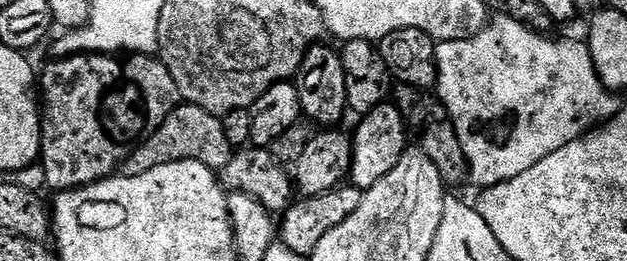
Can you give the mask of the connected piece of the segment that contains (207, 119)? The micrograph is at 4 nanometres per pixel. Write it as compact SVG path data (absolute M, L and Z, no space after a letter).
M182 103L172 110L168 119L164 119L164 123L151 137L133 150L128 166L130 165L131 174L144 175L144 171L152 171L152 167L160 167L164 163L196 159L212 170L221 171L229 163L231 156L232 147L228 143L228 135L224 135L222 118L195 105Z

